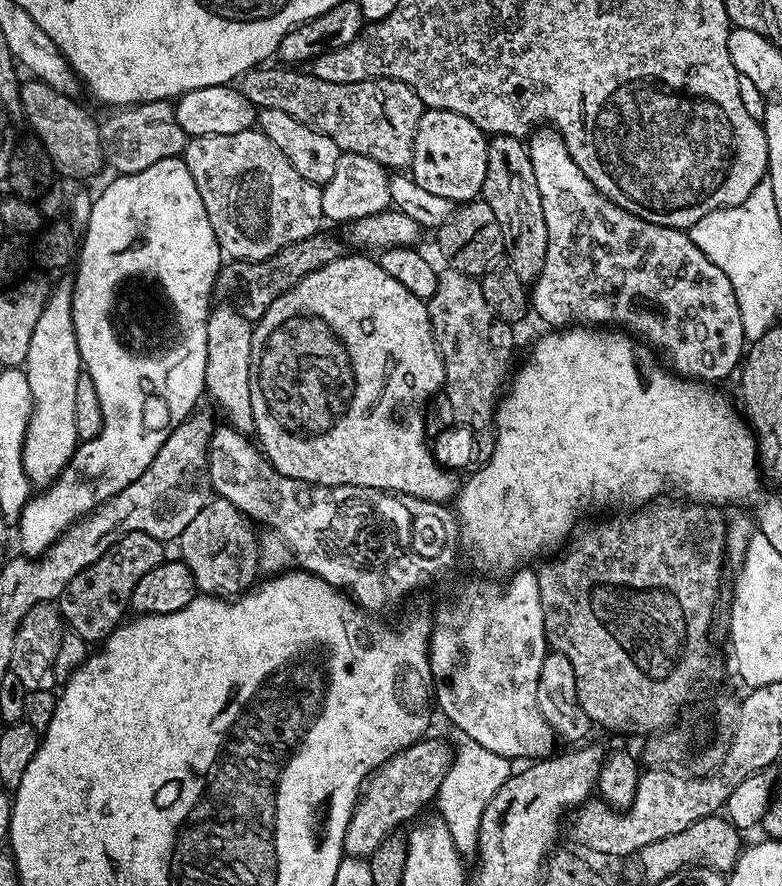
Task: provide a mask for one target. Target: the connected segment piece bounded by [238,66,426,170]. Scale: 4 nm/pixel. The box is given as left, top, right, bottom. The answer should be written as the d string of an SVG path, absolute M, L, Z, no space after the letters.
M268 67L252 68L238 81L240 93L256 109L286 110L286 114L298 118L298 122L334 138L341 153L353 152L374 158L374 162L384 165L385 169L404 170L411 165L415 131L426 109L408 84L387 78L349 84L322 82L322 78L304 70Z

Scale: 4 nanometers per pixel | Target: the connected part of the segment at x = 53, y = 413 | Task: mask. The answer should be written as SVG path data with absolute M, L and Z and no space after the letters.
M71 277L62 279L49 291L46 306L34 326L33 337L30 338L29 349L22 365L30 385L32 412L27 424L26 438L23 440L23 470L27 474L28 483L38 490L48 488L60 476L70 458L79 447L77 426L75 425L75 387L82 374L83 364L81 352L78 350L77 334L74 330L73 288L75 283Z

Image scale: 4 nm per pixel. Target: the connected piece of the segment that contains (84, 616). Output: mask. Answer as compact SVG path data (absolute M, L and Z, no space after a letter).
M127 532L121 536L110 550L106 550L106 554L102 554L102 558L98 558L98 562L70 578L70 586L66 586L58 601L65 625L83 640L103 642L125 619L124 611L129 611L134 586L138 586L142 574L150 574L150 570L166 558L164 548L165 545L150 534Z

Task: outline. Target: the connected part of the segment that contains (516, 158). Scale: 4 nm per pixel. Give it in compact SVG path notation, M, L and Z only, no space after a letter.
M492 136L489 139L482 198L488 203L490 210L494 210L494 218L498 218L506 267L514 270L514 274L518 274L518 278L526 286L531 285L542 270L542 262L545 261L548 249L548 235L546 218L542 214L542 194L538 194L534 166L530 162L530 154L523 139L515 136Z

